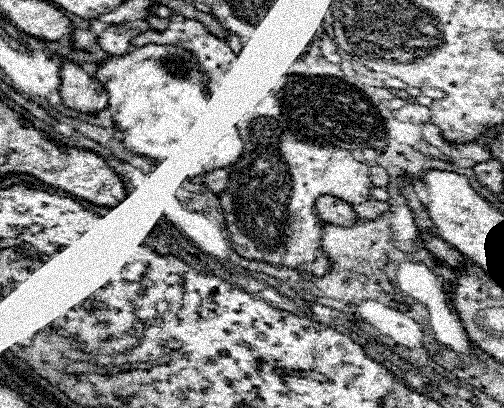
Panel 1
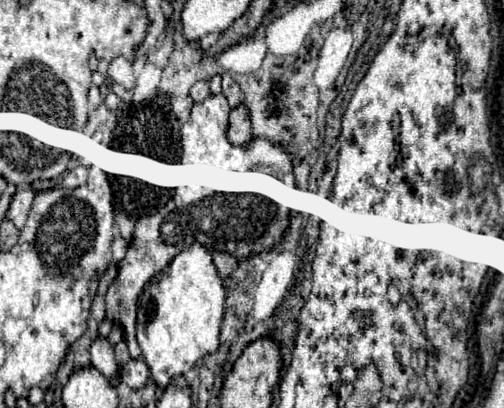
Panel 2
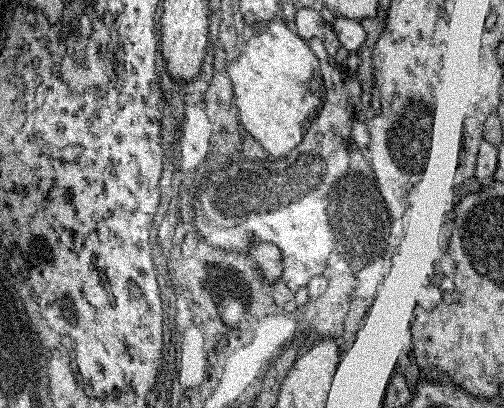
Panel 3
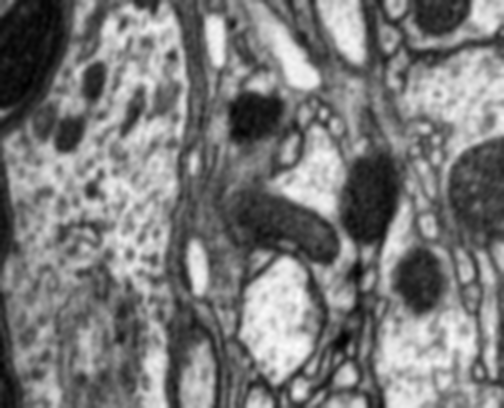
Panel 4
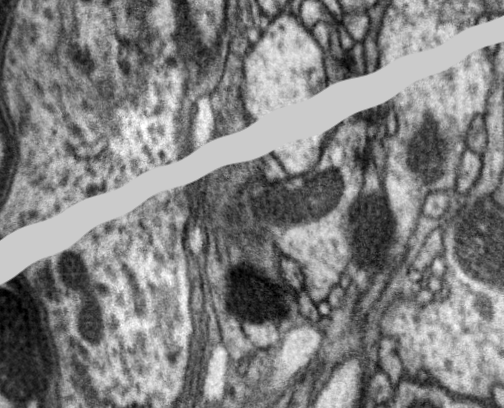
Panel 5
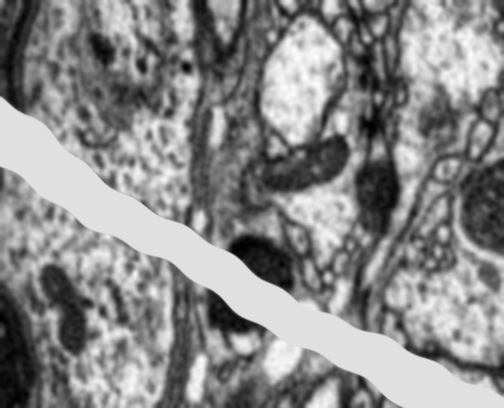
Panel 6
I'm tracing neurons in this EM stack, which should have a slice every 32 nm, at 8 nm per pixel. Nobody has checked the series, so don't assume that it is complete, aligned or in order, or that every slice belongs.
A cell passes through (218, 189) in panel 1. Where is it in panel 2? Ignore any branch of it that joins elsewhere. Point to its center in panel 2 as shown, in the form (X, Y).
(225, 262)

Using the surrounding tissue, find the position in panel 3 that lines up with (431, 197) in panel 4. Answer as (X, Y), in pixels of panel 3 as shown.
(445, 224)

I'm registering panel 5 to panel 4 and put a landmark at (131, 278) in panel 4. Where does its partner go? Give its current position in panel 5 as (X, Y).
(137, 107)

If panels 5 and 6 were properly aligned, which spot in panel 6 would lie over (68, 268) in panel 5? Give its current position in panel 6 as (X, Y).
(50, 281)

